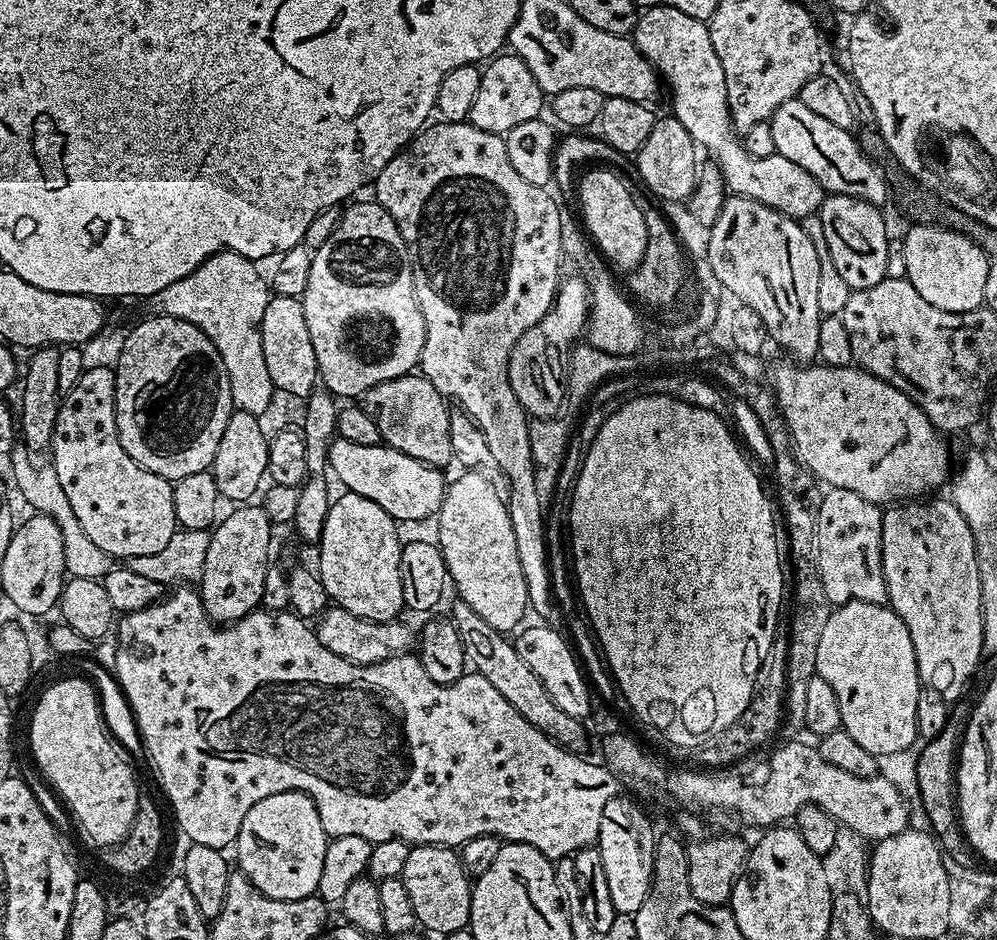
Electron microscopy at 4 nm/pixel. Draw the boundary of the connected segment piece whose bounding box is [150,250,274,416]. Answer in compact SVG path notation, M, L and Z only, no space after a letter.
M227 250L215 252L210 258L206 258L206 262L202 262L202 266L198 266L198 270L186 274L186 278L178 278L178 282L166 286L166 290L151 297L150 304L156 307L153 309L162 310L165 316L173 316L198 326L202 334L206 334L206 338L214 342L230 378L233 409L237 412L260 416L271 406L274 389L270 370L266 370L266 354L262 354L262 334L260 333L262 314L266 314L266 306L270 299L270 284L265 273L263 276L256 268L259 267L253 261L237 252Z

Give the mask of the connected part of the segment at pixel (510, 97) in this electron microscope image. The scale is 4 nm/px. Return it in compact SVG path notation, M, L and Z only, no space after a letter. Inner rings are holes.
M514 54L497 55L483 65L478 86L478 98L474 98L474 106L470 106L467 123L478 126L478 130L486 130L497 134L506 134L514 126L522 126L522 122L530 122L545 111L546 97L544 91L534 82L534 74Z

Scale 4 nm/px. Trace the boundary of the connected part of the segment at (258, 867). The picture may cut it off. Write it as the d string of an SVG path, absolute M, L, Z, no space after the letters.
M279 792L278 794L270 794L270 798L262 798L262 802L254 802L254 806L250 806L250 814L246 814L246 818L242 818L242 830L238 830L234 853L236 852L236 860L240 863L237 864L239 871L244 872L249 882L258 890L262 890L262 894L279 900L297 900L298 898L317 895L316 887L318 886L318 878L322 874L322 861L326 859L326 846L329 839L322 826L322 818L318 814L316 803L305 792Z

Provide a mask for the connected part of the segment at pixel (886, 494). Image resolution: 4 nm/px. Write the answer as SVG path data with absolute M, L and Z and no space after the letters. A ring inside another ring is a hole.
M787 363L776 372L774 395L788 424L795 454L811 475L813 472L818 479L825 480L825 485L854 490L854 494L881 506L927 497L935 493L935 488L949 483L954 460L952 464L948 457L948 444L944 441L947 439L902 390L856 366L829 368Z

